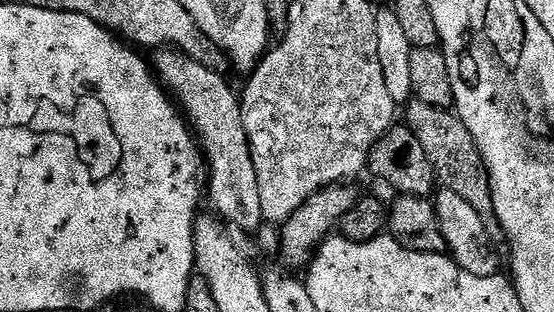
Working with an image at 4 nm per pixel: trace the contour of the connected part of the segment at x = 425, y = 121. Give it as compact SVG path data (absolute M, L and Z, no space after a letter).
M417 100L411 101L404 111L404 125L412 131L416 140L420 140L424 156L428 156L441 189L456 192L456 196L462 197L471 208L480 212L493 211L490 178L486 175L486 166L472 140L472 132L468 132L457 113L449 109L441 110L432 104L424 104Z

